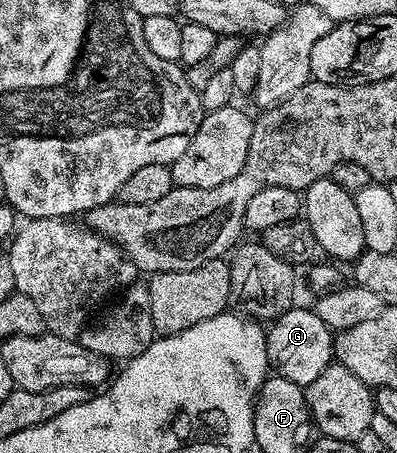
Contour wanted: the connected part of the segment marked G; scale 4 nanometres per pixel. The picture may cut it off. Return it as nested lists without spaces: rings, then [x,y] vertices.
[[[291,308],[279,314],[269,323],[266,330],[266,351],[270,361],[270,370],[277,377],[292,380],[292,384],[305,388],[335,361],[335,331],[312,308],[298,310]]]

